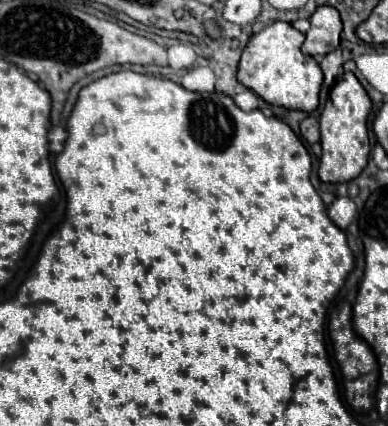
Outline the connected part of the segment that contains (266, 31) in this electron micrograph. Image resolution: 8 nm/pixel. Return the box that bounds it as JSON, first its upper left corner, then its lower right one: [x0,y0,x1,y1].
[237,22,323,112]

